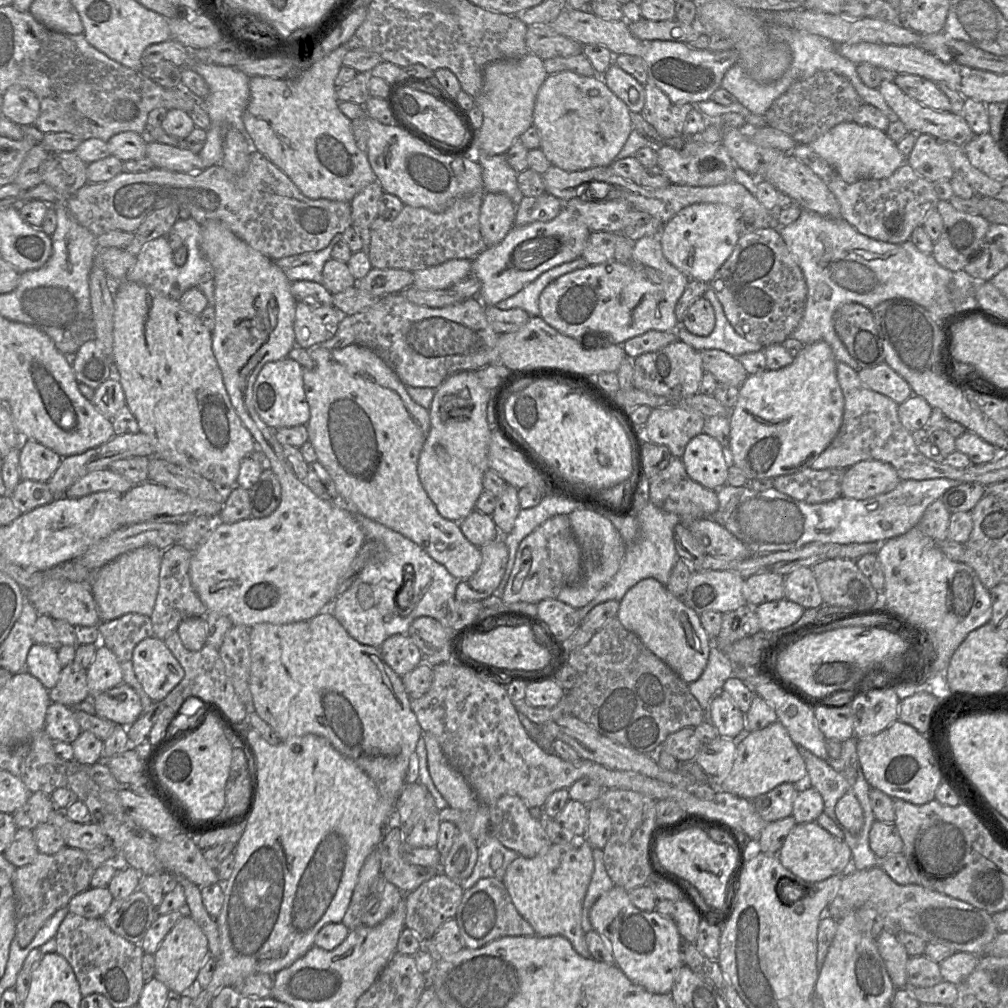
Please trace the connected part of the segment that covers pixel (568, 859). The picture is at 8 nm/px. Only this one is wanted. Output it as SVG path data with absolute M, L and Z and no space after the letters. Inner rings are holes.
M585 837L564 844L551 844L541 854L527 858L519 856L507 868L503 883L506 886L512 902L520 915L533 927L538 936L563 936L567 938L574 949L585 958L592 958L585 932L582 929L581 918L583 901L594 872L593 848Z

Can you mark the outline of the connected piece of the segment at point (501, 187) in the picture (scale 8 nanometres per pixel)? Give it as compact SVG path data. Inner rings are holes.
M476 149L473 156L482 167L484 194L505 194L518 207L524 196L518 187L518 173L508 164L506 153L488 155Z

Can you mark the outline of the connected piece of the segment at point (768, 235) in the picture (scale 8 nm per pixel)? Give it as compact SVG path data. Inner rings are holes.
M778 228L741 235L729 258L709 282L735 331L764 348L782 344L798 327L805 310L807 284Z

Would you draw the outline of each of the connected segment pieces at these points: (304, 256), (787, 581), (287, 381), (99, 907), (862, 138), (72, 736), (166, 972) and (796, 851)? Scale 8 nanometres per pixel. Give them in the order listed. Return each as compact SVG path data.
M336 234L329 245L317 252L305 252L274 260L286 274L290 282L300 280L322 283L322 270L326 261L331 258L334 246L342 240L342 234Z
M800 567L784 577L784 598L804 609L823 603L818 584L811 567Z
M283 358L267 362L253 384L253 406L261 420L271 429L306 425L310 408L303 385L304 368L295 360Z
M107 887L88 888L72 897L68 904L70 913L85 918L103 917L114 900Z
M842 122L809 144L810 148L830 164L847 183L865 179L890 177L907 158L886 132L877 128Z
M51 703L45 717L44 731L54 742L72 744L81 734L81 727L70 707Z
M186 914L169 931L154 954L155 976L166 984L172 995L179 997L192 989L198 989L196 978L210 956L208 940L200 926Z
M817 822L798 823L787 835L777 854L781 864L798 878L817 883L834 875L843 875L851 867L852 852L844 840L839 840Z

